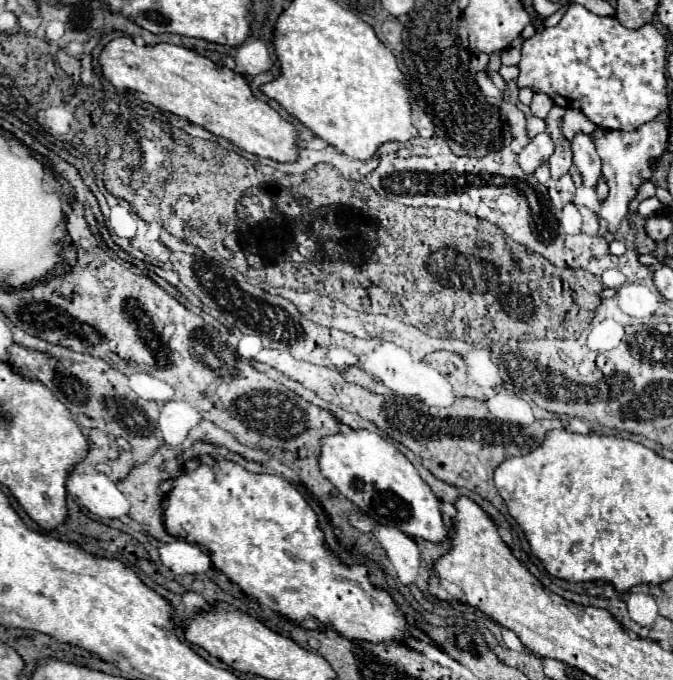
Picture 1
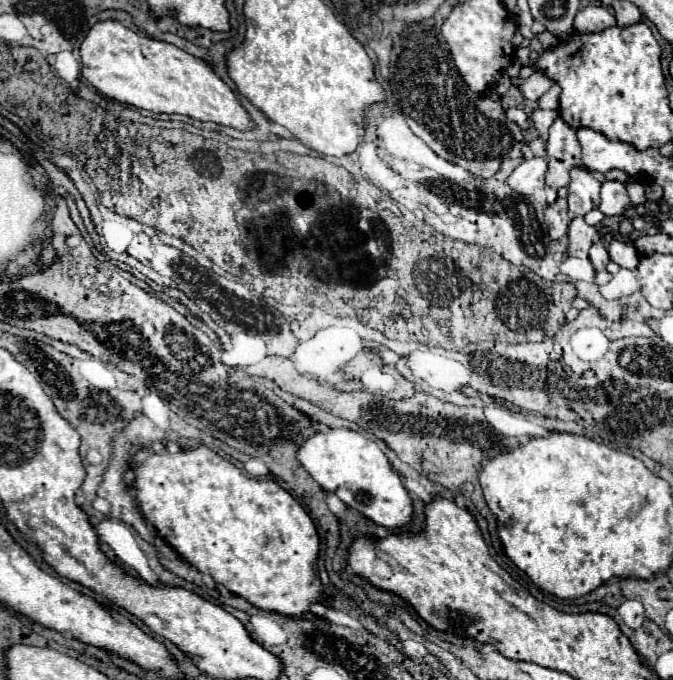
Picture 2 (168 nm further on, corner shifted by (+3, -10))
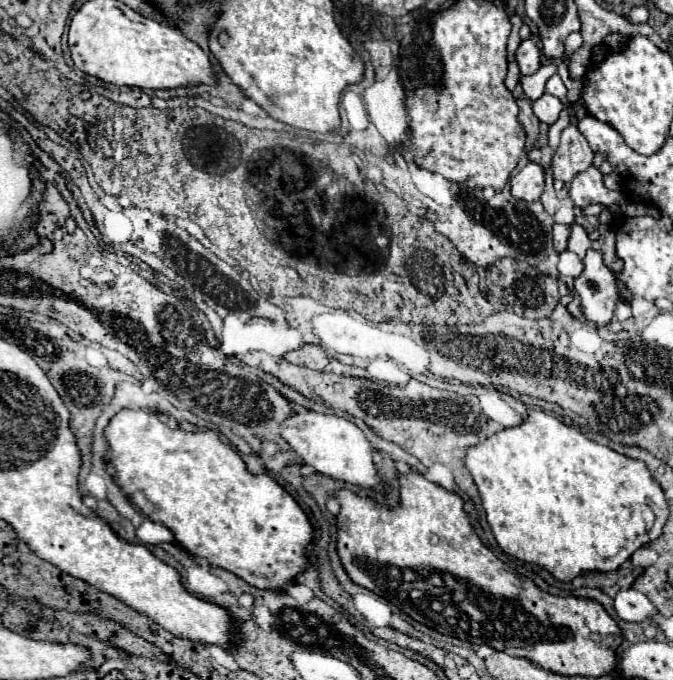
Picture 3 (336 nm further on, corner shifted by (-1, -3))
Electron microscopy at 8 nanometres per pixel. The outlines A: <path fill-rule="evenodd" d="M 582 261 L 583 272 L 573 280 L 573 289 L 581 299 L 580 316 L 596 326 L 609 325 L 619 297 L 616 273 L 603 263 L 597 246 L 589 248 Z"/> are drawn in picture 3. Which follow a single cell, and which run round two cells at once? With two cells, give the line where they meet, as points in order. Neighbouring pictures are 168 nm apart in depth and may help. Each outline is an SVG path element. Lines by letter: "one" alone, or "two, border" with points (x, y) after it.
A: one

